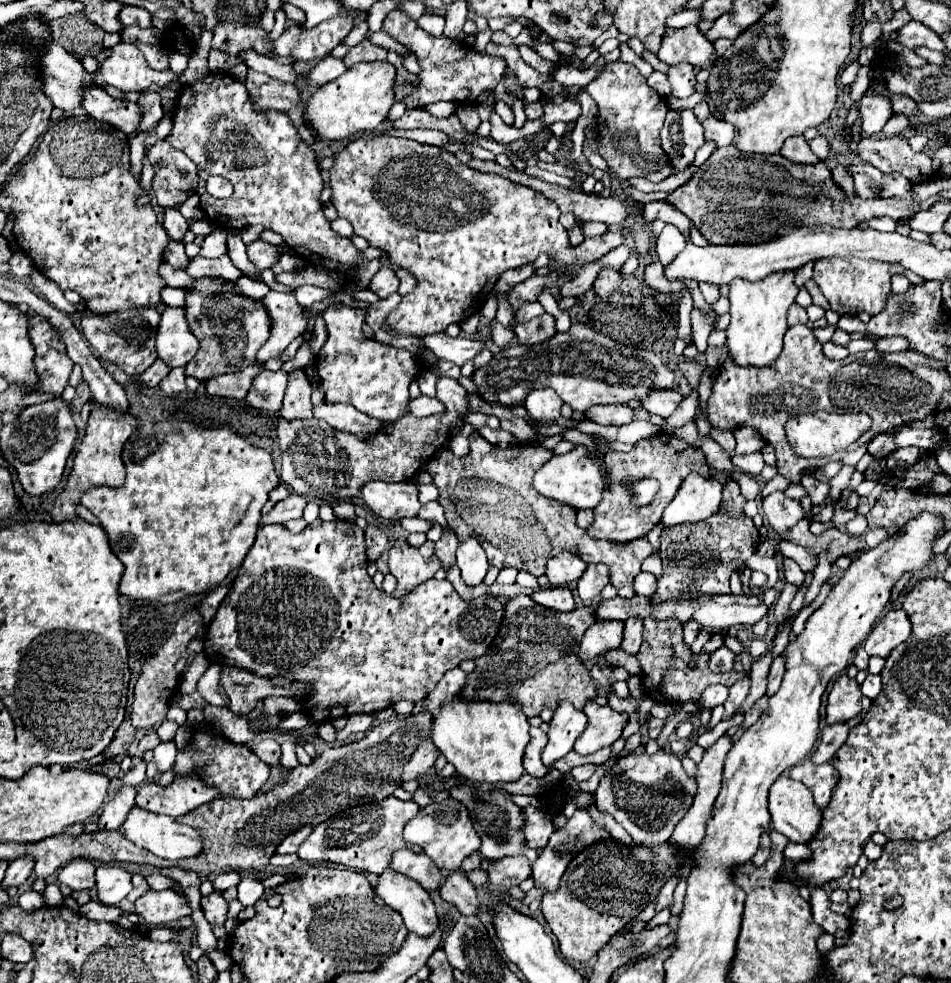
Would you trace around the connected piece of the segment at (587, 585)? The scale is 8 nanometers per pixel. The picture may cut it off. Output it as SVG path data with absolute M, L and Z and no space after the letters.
M590 563L585 574L577 582L577 594L581 600L593 600L609 584L609 570L601 563Z

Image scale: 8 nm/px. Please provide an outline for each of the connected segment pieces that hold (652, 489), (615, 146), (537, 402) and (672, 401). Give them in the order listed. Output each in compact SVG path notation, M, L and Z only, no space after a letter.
M637 480L637 484L633 484L633 488L629 490L633 492L633 504L645 506L651 504L653 496L659 492L659 486L655 484L655 480Z
M611 62L605 70L591 80L585 90L599 106L597 116L597 144L599 154L605 158L609 170L627 180L633 176L647 178L649 182L661 182L673 174L669 160L663 160L663 148L659 142L659 130L663 128L665 114L669 110L667 100L661 98L639 74L633 64Z
M551 388L533 390L525 400L525 410L541 422L555 422L561 416L561 398Z
M649 392L649 396L645 396L645 400L639 400L641 408L657 414L657 416L671 416L675 412L675 408L681 404L683 396L679 392Z

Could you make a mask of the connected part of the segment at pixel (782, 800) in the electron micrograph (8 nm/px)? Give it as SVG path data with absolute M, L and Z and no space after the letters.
M787 776L771 786L769 812L773 828L791 842L807 844L821 826L821 810L813 804L809 788Z

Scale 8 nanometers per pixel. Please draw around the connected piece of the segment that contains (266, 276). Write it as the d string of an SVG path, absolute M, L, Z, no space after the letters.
M271 269L263 270L258 276L258 279L267 284L270 289L278 292L291 292L294 293L294 290L291 290L288 286L278 283L275 281L275 275Z

